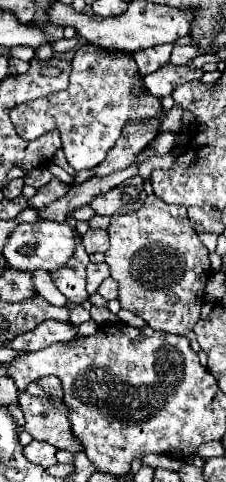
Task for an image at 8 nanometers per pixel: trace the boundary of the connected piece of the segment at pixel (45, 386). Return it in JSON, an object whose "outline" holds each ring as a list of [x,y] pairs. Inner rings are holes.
{"outline":[[[49,375],[49,377],[43,377],[39,381],[35,381],[47,395],[55,397],[55,399],[61,399],[63,397],[63,388],[61,381],[55,377],[55,375]]]}

